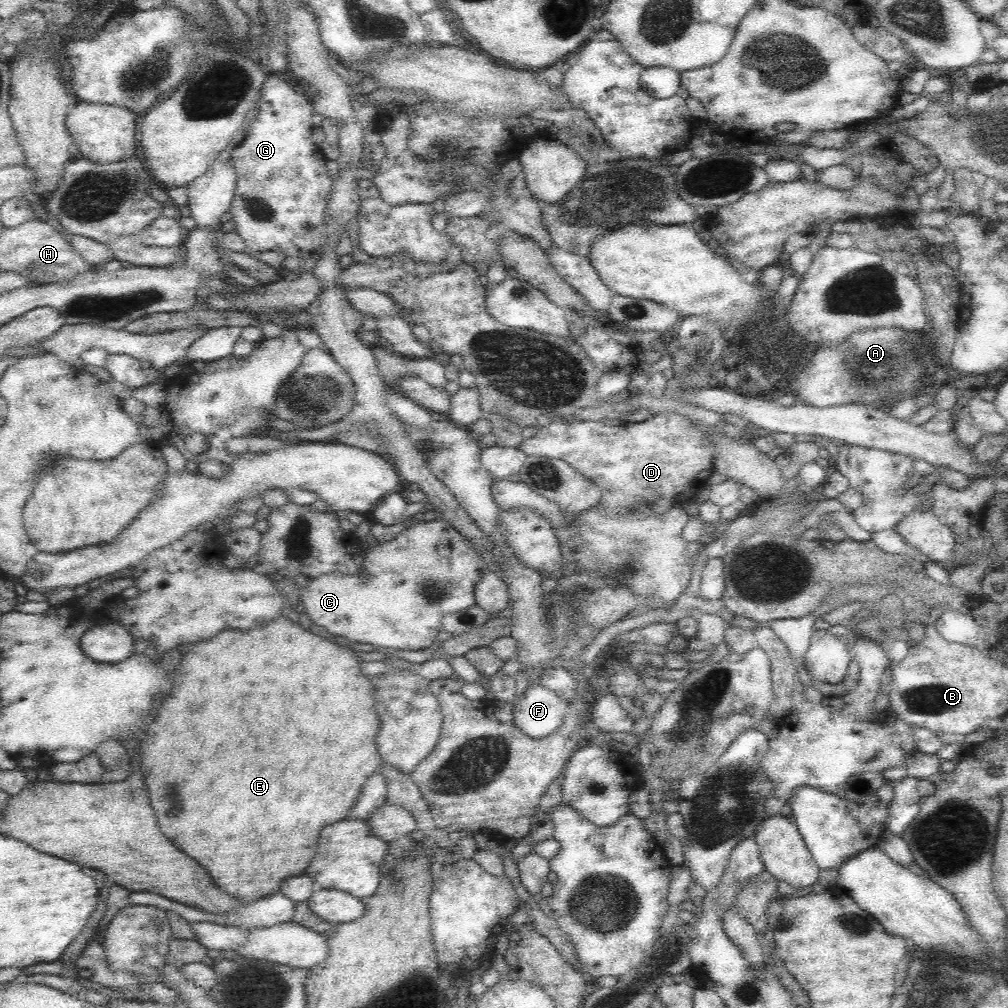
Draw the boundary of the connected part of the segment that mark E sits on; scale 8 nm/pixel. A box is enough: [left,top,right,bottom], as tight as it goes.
[140,615,382,898]

